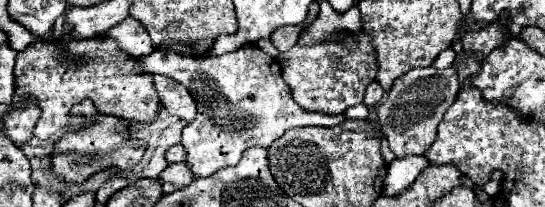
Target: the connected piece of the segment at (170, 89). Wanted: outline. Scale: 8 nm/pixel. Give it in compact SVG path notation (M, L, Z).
M154 74L152 78L154 78L154 88L160 96L162 106L170 114L184 118L186 122L192 122L196 116L196 102L186 92L186 88L182 84L178 84L176 80L172 80L170 76L164 76L164 74Z

